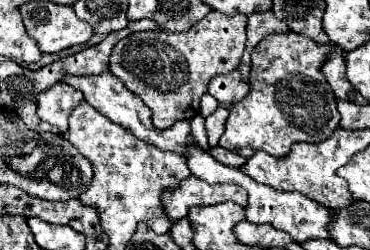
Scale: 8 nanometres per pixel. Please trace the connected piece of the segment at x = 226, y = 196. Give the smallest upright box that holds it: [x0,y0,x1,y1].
[163,175,247,221]

